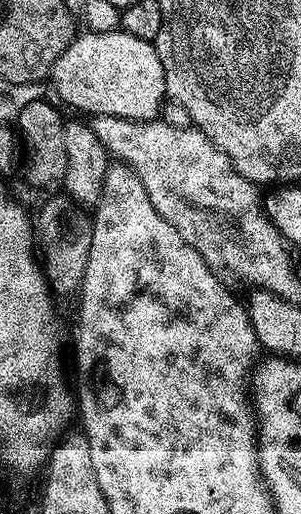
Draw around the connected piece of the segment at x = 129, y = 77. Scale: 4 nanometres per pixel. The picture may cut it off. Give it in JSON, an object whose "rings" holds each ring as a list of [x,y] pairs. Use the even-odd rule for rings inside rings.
{"rings":[[[122,28],[113,32],[86,32],[76,33],[75,39],[59,56],[51,66],[49,86],[55,89],[54,97],[64,107],[72,106],[80,110],[83,116],[117,116],[118,118],[132,118],[138,122],[150,122],[158,119],[161,107],[167,98],[167,85],[165,84],[165,72],[161,60],[155,51],[154,42],[137,40],[137,36],[129,36]]]}

